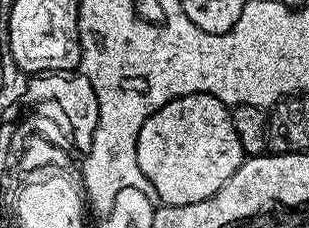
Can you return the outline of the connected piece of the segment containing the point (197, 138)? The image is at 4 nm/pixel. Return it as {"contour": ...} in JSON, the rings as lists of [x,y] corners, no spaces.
{"contour":[[[192,93],[159,107],[143,123],[137,140],[137,162],[151,183],[158,202],[167,205],[199,203],[231,175],[246,160],[247,154],[235,135],[230,106],[210,94]]]}

